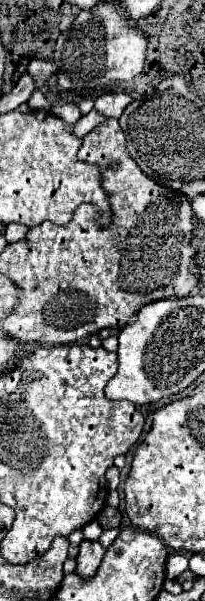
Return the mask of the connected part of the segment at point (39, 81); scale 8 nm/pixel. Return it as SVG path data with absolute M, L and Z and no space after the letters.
M52 54L49 56L48 61L32 59L28 65L27 73L34 79L36 89L44 86L47 80L57 73Z

